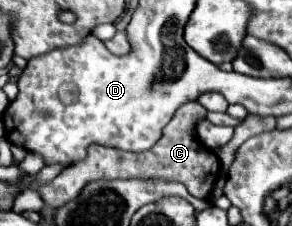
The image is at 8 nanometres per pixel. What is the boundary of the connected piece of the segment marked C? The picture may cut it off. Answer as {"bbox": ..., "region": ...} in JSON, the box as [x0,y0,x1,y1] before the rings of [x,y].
{"bbox":[39,102,219,210],"region":[[[197,102],[183,104],[171,122],[165,126],[163,136],[159,142],[145,150],[145,152],[125,152],[119,148],[107,148],[107,146],[91,146],[89,154],[83,162],[65,168],[53,182],[45,184],[39,194],[49,210],[61,208],[69,200],[75,200],[79,192],[95,180],[129,180],[129,178],[143,178],[143,180],[171,180],[181,182],[187,186],[189,194],[195,194],[197,198],[209,200],[213,186],[219,178],[219,158],[209,148],[203,148],[199,138],[195,136],[195,128],[199,120],[205,118],[205,110]]]}

